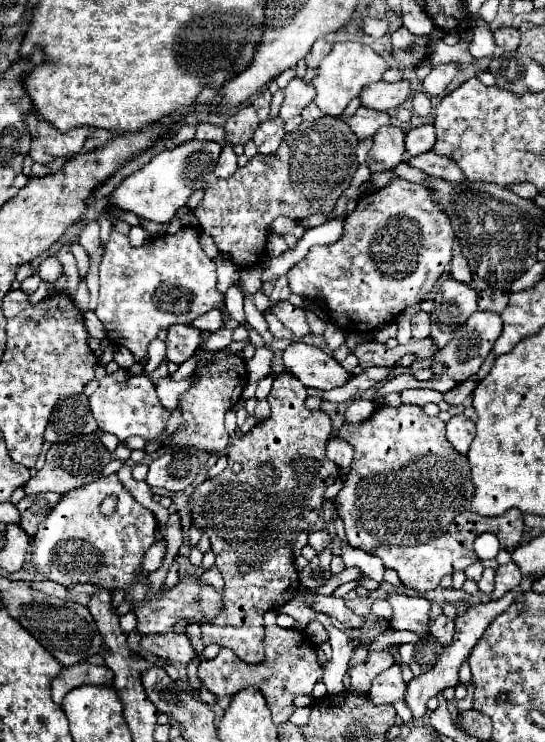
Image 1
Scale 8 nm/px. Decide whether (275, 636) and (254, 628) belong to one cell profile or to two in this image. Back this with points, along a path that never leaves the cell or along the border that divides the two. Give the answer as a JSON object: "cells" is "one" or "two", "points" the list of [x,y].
{"cells":"two","points":[[221,648],[232,649],[246,663],[261,663],[265,657],[263,644],[265,635],[264,615],[268,611],[276,611]]}

